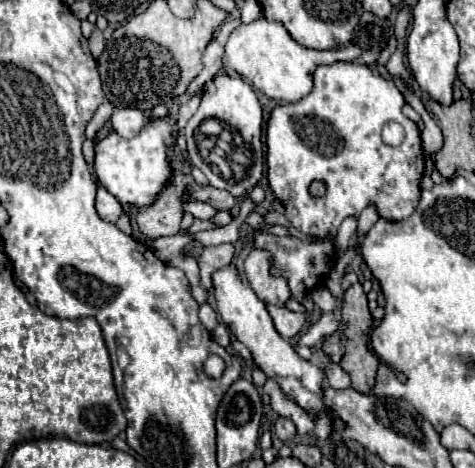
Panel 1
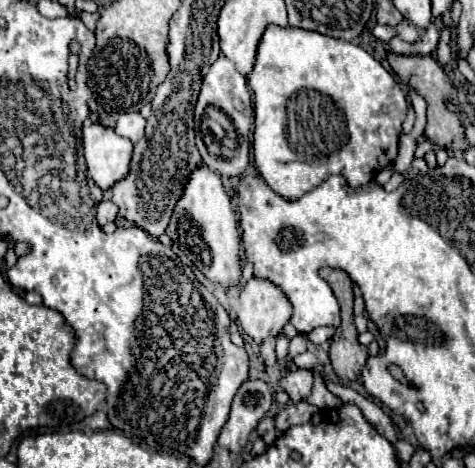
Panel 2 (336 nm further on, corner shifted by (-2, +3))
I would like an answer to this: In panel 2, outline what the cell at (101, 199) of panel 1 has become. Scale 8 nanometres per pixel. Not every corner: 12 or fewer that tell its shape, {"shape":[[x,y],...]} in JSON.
{"shape":[[110,199],[100,201],[96,219],[98,225],[114,221],[118,215],[116,207]]}

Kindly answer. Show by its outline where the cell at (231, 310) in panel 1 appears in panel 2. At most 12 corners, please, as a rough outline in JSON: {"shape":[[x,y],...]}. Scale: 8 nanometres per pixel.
{"shape":[[206,163],[166,233],[210,281],[238,285],[240,233]]}

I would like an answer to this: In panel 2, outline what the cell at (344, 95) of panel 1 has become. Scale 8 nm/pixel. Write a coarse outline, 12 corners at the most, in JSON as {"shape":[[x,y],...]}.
{"shape":[[268,25],[254,165],[286,199],[362,187],[406,95],[360,45]]}

